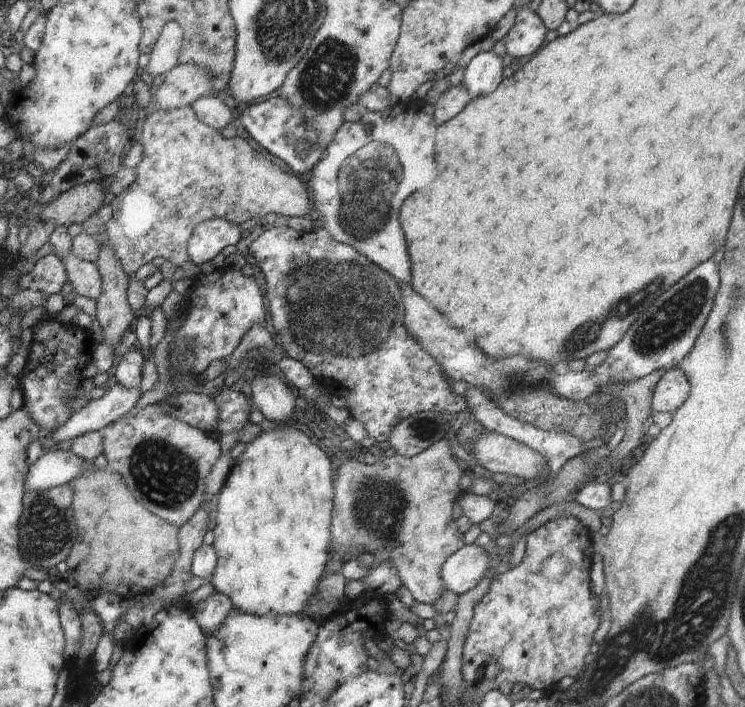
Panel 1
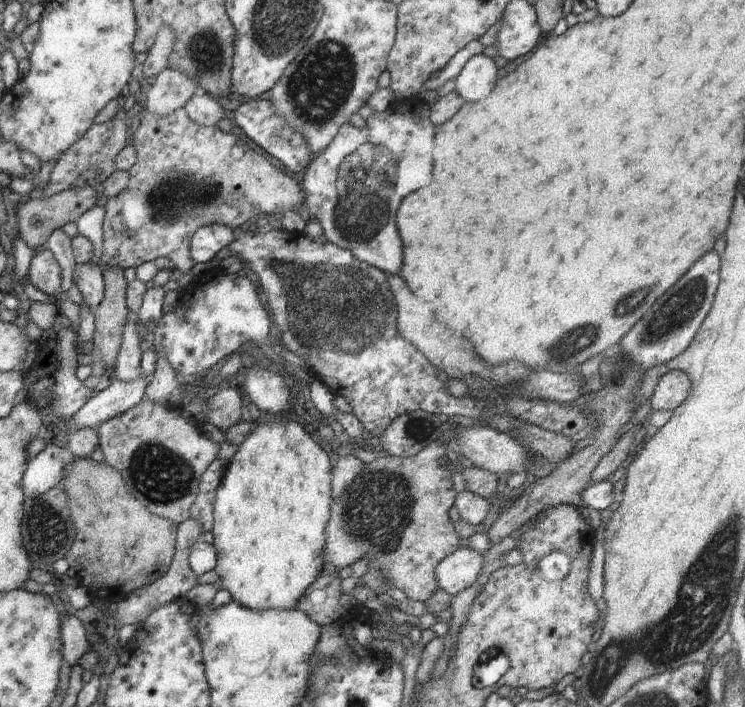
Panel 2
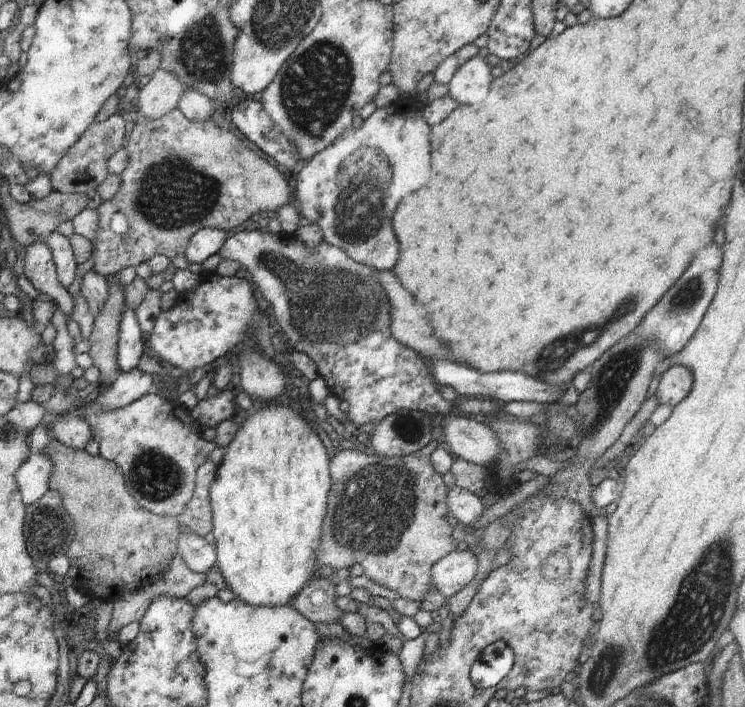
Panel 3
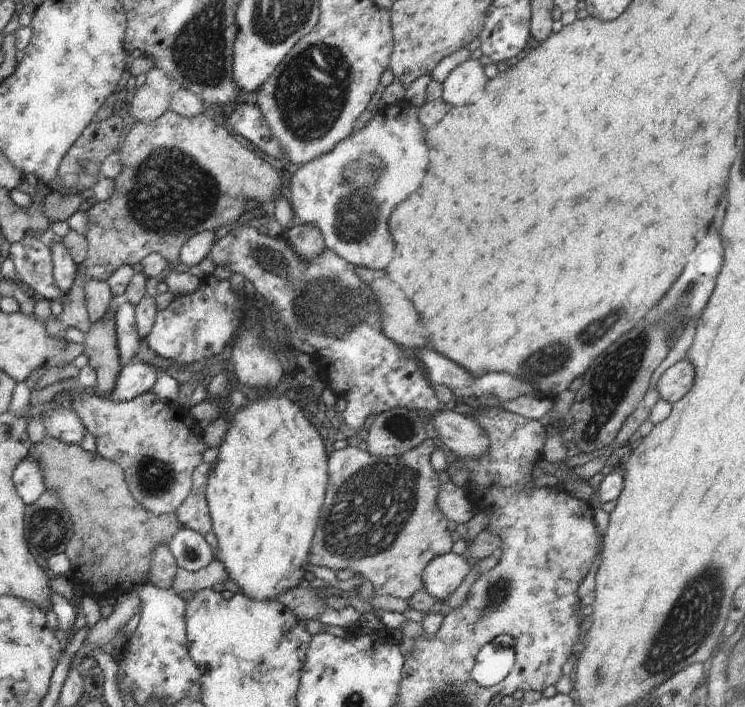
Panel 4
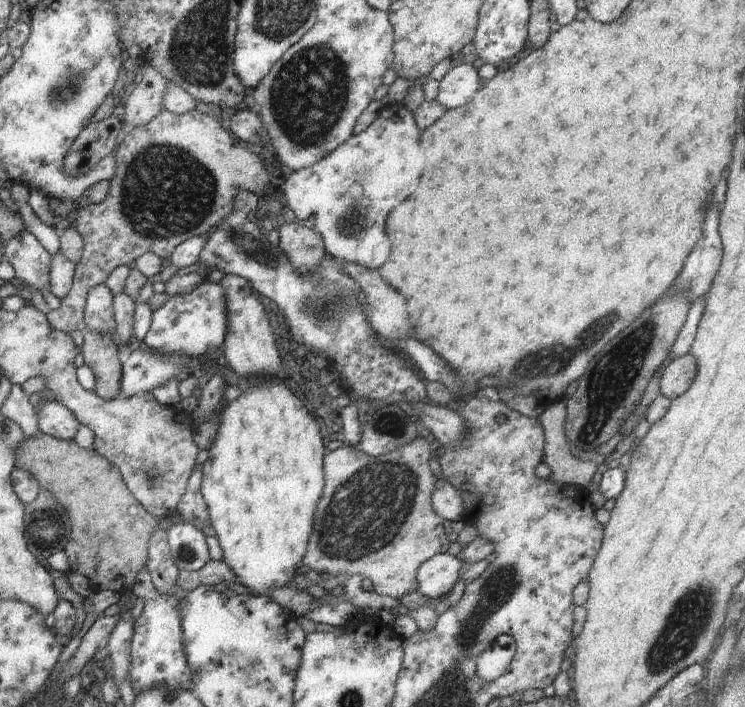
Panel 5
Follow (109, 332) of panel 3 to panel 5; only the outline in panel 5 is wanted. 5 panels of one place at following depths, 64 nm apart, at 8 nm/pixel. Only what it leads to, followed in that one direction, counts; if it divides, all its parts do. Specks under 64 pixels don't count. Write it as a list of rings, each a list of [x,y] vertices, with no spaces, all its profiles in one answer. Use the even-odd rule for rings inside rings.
[[[82,330],[84,345],[81,352],[85,365],[92,370],[95,378],[94,393],[102,400],[121,397],[122,356],[110,336],[100,332]]]

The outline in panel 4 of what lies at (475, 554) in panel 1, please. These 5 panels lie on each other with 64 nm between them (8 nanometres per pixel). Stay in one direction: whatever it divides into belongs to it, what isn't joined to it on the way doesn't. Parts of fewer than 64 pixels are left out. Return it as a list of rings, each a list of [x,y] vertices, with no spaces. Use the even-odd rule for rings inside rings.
[[[447,553],[436,556],[424,572],[422,572],[422,584],[424,590],[438,599],[438,602],[446,602],[447,599],[462,585],[464,578],[468,576],[472,566],[472,559],[467,555]]]

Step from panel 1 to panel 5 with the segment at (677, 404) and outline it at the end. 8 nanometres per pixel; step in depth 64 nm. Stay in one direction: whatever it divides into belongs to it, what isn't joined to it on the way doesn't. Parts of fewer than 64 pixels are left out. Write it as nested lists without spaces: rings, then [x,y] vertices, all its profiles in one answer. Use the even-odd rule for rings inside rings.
[[[685,354],[672,360],[662,373],[660,378],[660,390],[662,395],[670,401],[684,394],[695,380],[698,370],[696,358],[692,354]]]

